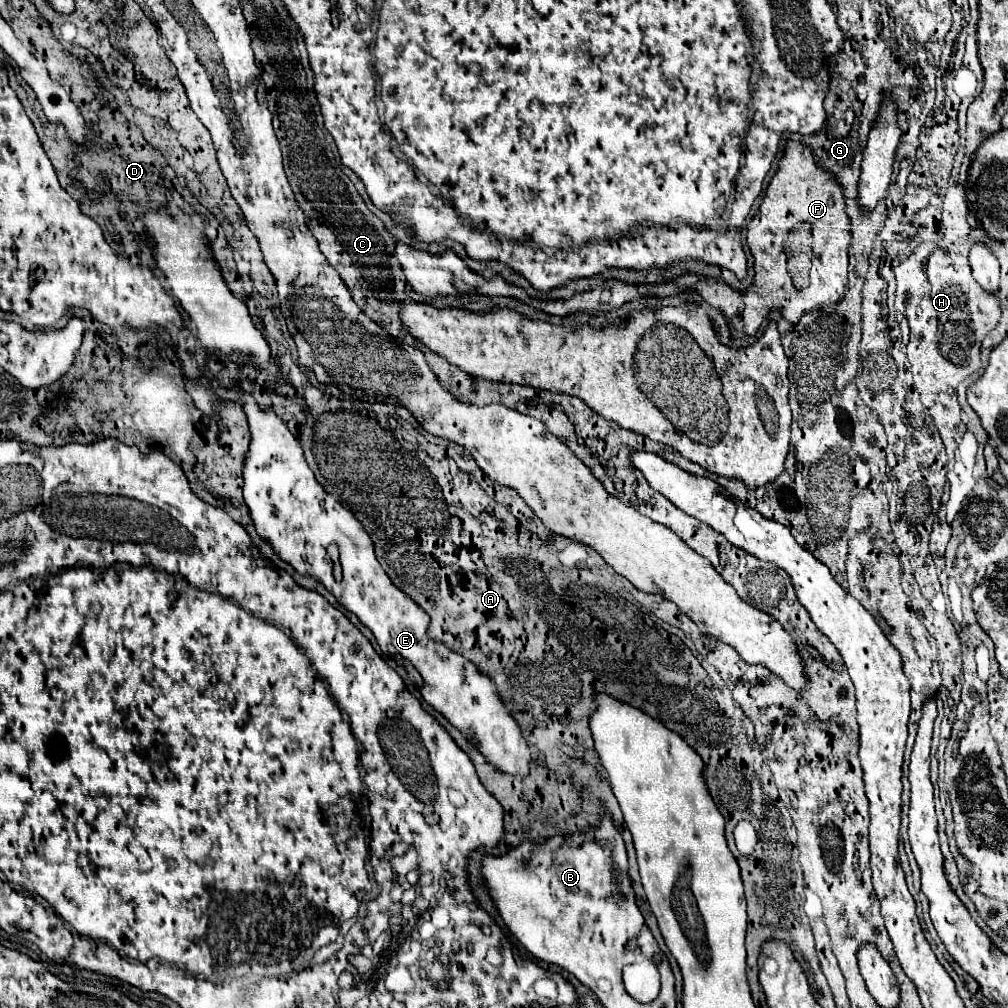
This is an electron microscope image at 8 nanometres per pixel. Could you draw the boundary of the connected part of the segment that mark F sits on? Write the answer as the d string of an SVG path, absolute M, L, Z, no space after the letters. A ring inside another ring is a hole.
M787 140L779 170L769 182L763 204L747 228L747 246L751 246L755 258L755 280L745 292L733 290L731 286L723 288L715 278L701 278L695 272L685 272L675 280L653 284L611 280L611 306L617 308L639 296L671 296L683 288L697 288L711 306L727 316L735 338L743 334L751 336L771 308L779 308L785 320L799 322L803 312L839 302L847 284L849 242L851 220L845 210L845 190L841 182L817 162L815 152L805 142ZM635 292L639 296L635 296Z

